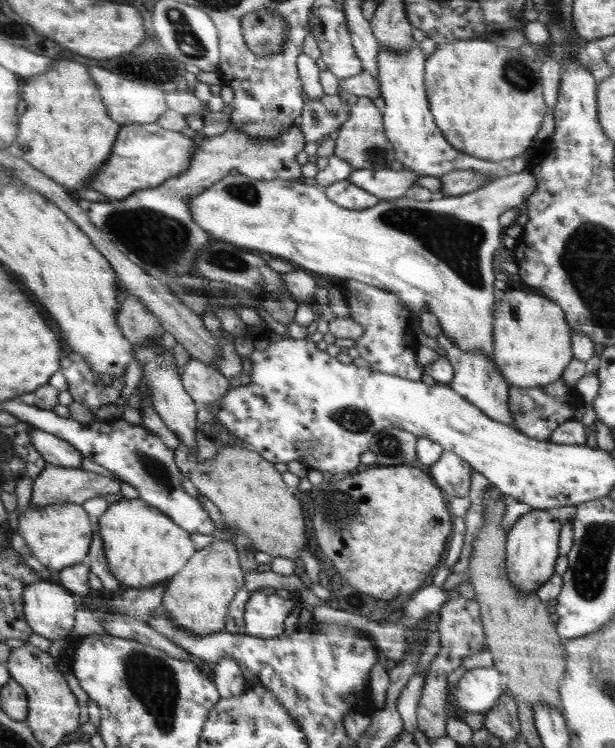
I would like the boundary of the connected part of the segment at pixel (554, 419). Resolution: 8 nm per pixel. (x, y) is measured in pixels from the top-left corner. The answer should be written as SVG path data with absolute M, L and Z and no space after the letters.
M562 377L543 387L522 388L510 386L510 410L515 416L514 427L540 441L550 440L550 436L560 425L575 419L574 412L584 406L584 400L576 388L568 384Z

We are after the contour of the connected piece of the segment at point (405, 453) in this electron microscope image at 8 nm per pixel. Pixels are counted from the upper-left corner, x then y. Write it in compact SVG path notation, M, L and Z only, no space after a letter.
M388 427L380 430L371 438L370 449L376 454L378 466L406 465L418 459L418 440L419 438L411 431L405 431L398 427Z

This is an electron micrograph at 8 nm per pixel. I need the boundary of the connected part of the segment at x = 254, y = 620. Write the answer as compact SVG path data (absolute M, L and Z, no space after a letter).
M261 590L254 591L244 608L245 633L256 638L282 635L284 620L293 609L289 598L278 600L276 593L266 595Z

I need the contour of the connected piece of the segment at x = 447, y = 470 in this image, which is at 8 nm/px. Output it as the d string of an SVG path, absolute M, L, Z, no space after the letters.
M444 449L443 456L430 466L432 478L444 486L448 496L465 497L471 488L473 469L468 462L450 450Z

